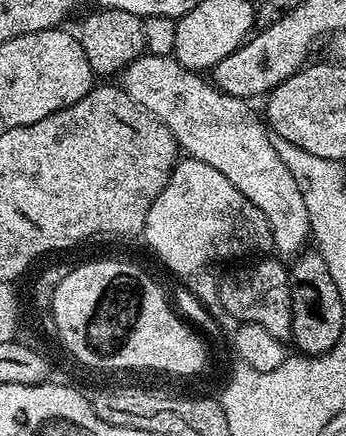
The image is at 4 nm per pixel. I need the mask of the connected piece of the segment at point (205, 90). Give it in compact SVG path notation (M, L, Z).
M143 54L121 69L121 76L120 87L136 102L140 102L144 110L148 110L172 130L174 140L191 159L207 162L208 166L220 171L220 174L228 178L248 198L250 204L256 206L270 226L271 243L280 252L278 254L281 257L293 257L305 247L304 242L308 242L310 238L310 223L302 191L296 186L286 164L274 150L269 129L263 119L247 105L249 103L243 97L221 91L209 79L204 80L203 75L184 67L173 56Z

